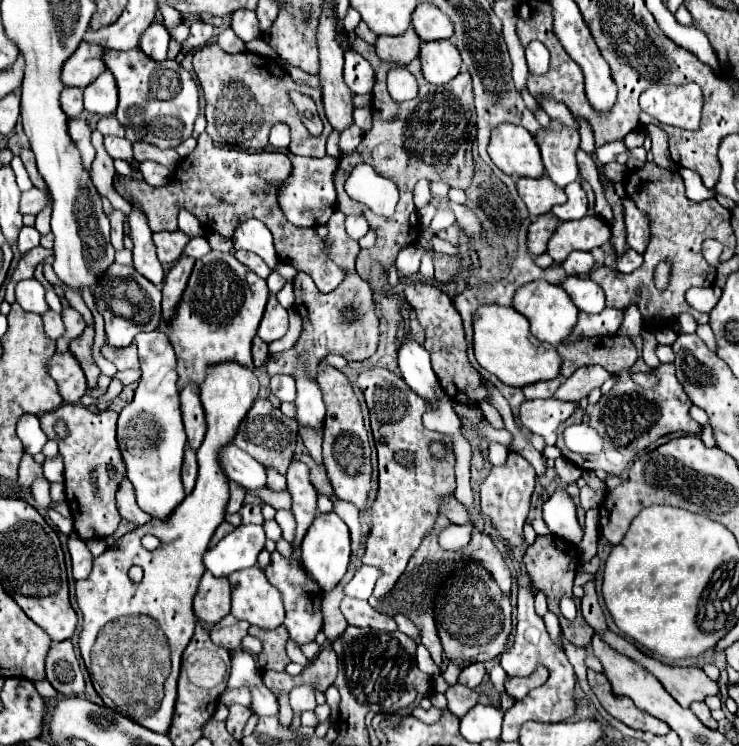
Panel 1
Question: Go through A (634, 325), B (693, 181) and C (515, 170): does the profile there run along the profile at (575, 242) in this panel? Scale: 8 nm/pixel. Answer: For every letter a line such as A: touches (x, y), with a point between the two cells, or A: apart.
A: apart
B: apart
C: apart

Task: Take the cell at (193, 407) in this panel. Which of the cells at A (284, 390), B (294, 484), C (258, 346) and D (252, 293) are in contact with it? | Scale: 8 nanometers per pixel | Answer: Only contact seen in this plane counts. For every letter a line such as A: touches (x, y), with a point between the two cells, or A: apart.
A: apart
B: apart
C: apart
D: touches (189, 383)

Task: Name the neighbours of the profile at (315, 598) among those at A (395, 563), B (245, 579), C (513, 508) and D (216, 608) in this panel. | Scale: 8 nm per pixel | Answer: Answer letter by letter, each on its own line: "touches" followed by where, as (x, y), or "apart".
A: apart
B: touches (279, 593)
C: apart
D: apart

